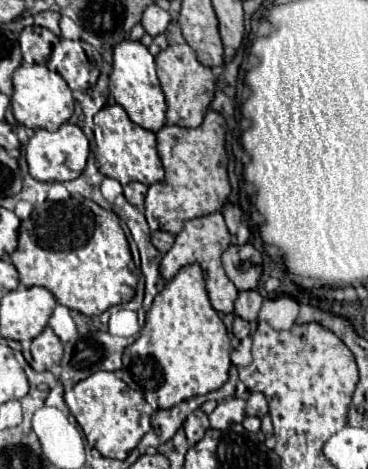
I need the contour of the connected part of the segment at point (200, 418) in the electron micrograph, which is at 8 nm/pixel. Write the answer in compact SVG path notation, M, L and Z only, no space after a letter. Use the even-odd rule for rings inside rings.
M197 409L193 411L187 419L185 419L185 435L187 435L187 441L189 445L195 445L197 441L203 439L203 435L209 431L209 417L203 413L203 409Z

